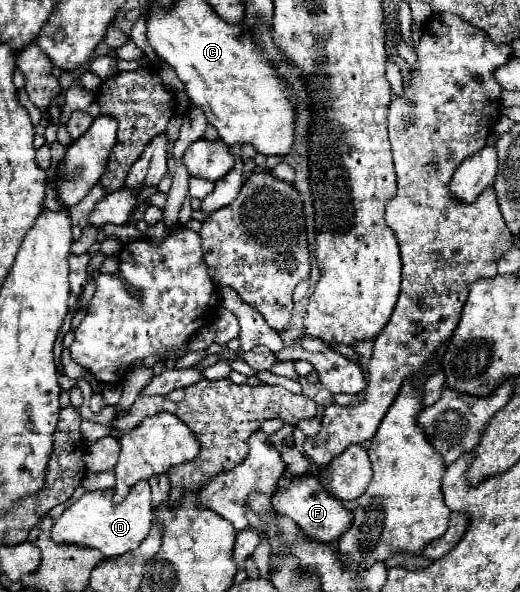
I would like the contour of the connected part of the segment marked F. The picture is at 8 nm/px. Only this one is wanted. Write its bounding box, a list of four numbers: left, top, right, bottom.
[272,475,352,543]

